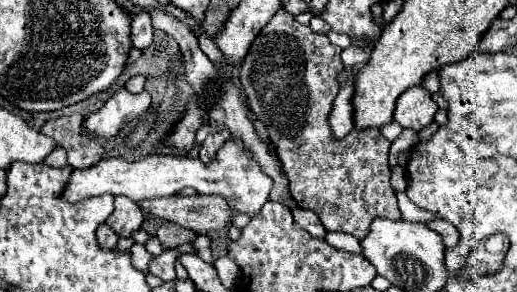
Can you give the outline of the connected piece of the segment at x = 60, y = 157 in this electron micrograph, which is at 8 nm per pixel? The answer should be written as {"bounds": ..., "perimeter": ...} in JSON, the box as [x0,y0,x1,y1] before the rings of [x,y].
{"bounds":[43,146,67,168],"perimeter":[[[57,146],[57,148],[53,150],[53,154],[49,154],[49,158],[45,158],[43,162],[45,162],[47,166],[55,166],[55,168],[61,168],[61,166],[65,166],[65,164],[67,164],[65,150],[63,150],[61,146]]]}

